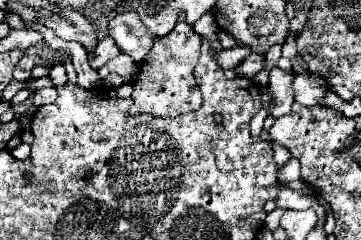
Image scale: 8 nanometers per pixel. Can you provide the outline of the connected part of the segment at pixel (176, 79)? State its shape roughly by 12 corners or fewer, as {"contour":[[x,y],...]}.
{"contour":[[183,19],[155,39],[133,79],[131,115],[201,105],[201,35]]}

